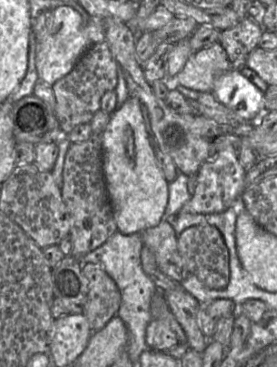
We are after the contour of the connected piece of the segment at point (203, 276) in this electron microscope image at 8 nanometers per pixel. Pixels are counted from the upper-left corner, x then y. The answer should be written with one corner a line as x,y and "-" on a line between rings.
199,224
185,229
178,236
178,250
186,268
207,287
222,290
230,281
230,254
221,232
209,224

